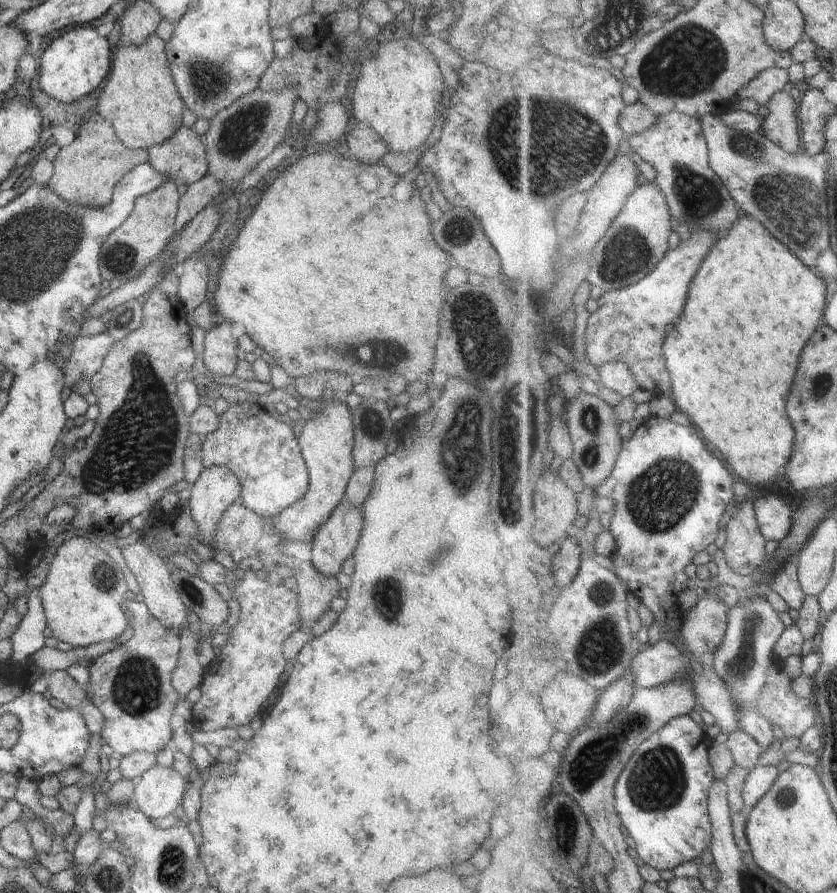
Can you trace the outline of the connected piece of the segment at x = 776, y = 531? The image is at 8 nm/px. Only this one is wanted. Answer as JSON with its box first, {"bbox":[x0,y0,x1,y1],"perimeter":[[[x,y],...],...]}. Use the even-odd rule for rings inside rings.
{"bbox":[756,496,795,543],"perimeter":[[[760,496],[756,499],[756,510],[762,534],[767,540],[777,540],[780,543],[790,538],[794,530],[795,514],[782,498],[778,496]]]}

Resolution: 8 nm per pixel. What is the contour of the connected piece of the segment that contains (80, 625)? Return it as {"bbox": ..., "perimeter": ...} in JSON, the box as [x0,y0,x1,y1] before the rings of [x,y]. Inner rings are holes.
{"bbox":[39,537,130,649],"perimeter":[[[72,537],[56,548],[46,581],[39,589],[47,627],[52,630],[54,638],[72,644],[74,649],[115,640],[130,625],[130,617],[124,608],[128,590],[125,577],[114,558],[87,538]]]}

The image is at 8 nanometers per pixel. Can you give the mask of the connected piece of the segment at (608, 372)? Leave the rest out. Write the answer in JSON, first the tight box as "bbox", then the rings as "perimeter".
{"bbox":[598,362,641,397],"perimeter":[[[610,362],[598,370],[603,389],[611,389],[624,397],[629,397],[635,395],[641,387],[638,378],[626,362]]]}

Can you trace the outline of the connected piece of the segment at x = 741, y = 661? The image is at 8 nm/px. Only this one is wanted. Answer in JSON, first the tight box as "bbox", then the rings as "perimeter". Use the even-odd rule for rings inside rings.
{"bbox":[715,590,787,752],"perimeter":[[[749,590],[741,592],[741,595],[739,602],[730,610],[728,632],[722,647],[717,652],[715,667],[718,674],[732,686],[734,696],[740,702],[740,708],[746,717],[742,720],[742,730],[755,736],[763,746],[764,752],[768,752],[773,749],[776,738],[772,723],[758,710],[760,700],[757,696],[764,692],[764,686],[768,682],[768,670],[774,660],[774,648],[787,627],[768,600],[766,593]]]}

